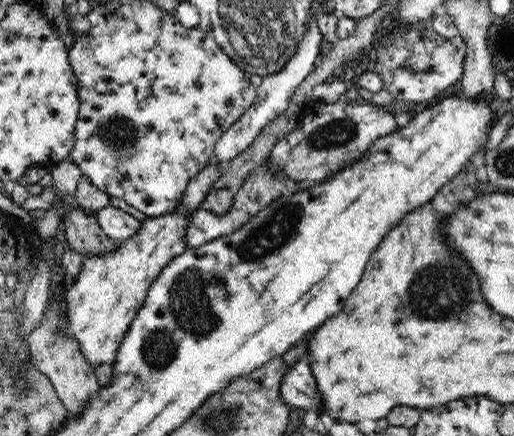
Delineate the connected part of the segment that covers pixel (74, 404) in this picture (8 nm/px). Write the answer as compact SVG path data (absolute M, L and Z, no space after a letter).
M55 297L47 301L47 309L43 313L43 319L39 323L39 327L35 331L31 331L26 339L31 366L37 371L41 371L51 381L56 389L59 400L63 402L65 408L73 419L77 419L85 411L85 403L89 403L89 399L93 399L93 395L97 395L102 391L95 375L95 369L85 360L78 347L76 339L64 337L61 334L61 323L65 321L65 307L63 302L55 301Z

